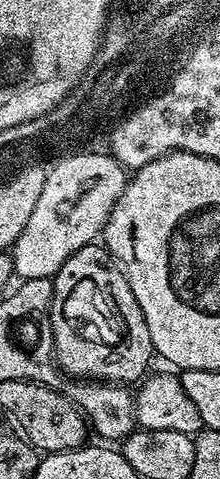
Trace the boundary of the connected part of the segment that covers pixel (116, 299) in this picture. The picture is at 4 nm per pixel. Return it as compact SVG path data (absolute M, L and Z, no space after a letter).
M102 244L86 245L81 247L81 251L77 251L69 259L65 259L65 263L55 272L53 280L55 290L51 307L59 307L61 299L69 297L71 291L75 287L79 287L81 283L93 283L95 295L101 295L99 297L101 301L89 303L89 305L95 305L97 309L101 309L101 315L106 315L111 319L119 319L115 317L121 316L123 309L131 309L131 325L115 323L115 339L113 341L109 341L107 337L103 339L107 343L119 343L121 349L117 353L111 353L111 359L103 359L99 363L99 374L95 376L94 380L100 383L132 383L131 381L135 380L138 382L148 372L147 364L150 363L151 357L153 358L151 336L149 335L149 327L145 327L145 315L141 315L141 307L129 287L127 276L123 274L122 268L117 264L115 258L107 252Z

